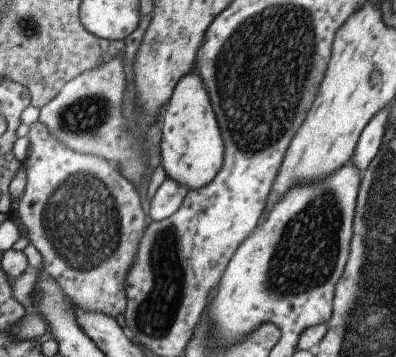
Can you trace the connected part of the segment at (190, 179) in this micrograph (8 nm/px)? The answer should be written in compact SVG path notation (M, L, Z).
M187 75L178 82L163 115L161 161L167 177L189 190L202 190L212 183L225 165L225 139L209 91L198 75Z

